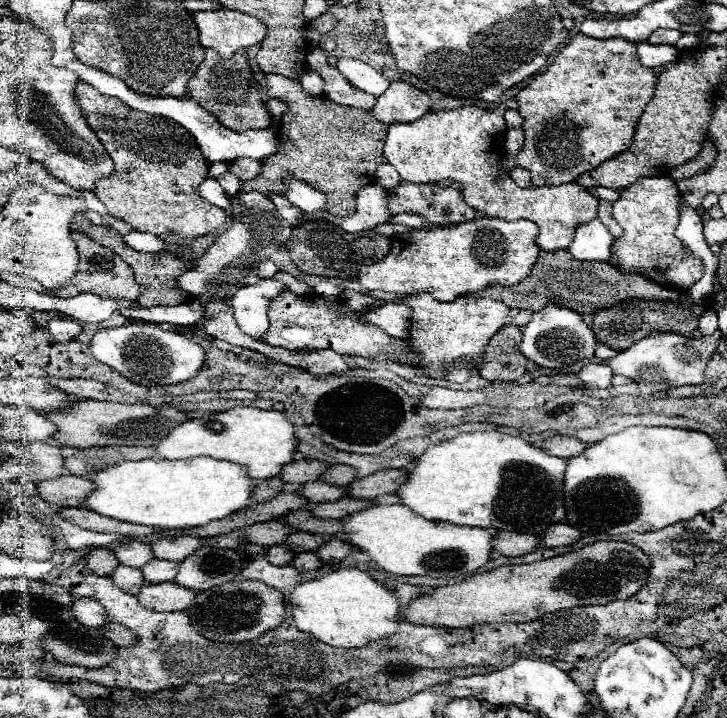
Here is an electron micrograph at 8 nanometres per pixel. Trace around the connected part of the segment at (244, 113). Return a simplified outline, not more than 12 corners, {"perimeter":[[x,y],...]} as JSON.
{"perimeter":[[214,49],[188,81],[188,95],[232,131],[268,129],[246,51]]}

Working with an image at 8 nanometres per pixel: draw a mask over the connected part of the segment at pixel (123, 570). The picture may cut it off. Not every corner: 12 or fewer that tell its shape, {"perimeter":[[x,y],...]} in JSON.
{"perimeter":[[118,565],[112,583],[130,595],[144,585],[142,571]]}

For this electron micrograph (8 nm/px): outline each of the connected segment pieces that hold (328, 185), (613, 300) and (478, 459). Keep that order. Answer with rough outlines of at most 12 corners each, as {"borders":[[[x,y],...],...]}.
{"borders":[[[266,75],[288,111],[280,149],[240,191],[320,189],[350,217],[386,163],[388,125],[370,111]],[[542,251],[512,287],[488,287],[508,307],[554,297],[580,315],[630,301],[676,301],[676,289],[610,263]],[[500,431],[430,445],[396,491],[432,521],[540,535],[566,461]]]}

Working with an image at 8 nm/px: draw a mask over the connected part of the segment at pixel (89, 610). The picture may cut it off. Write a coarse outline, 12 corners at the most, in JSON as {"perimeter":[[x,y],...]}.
{"perimeter":[[76,597],[72,615],[86,627],[108,621],[104,607],[90,597]]}

